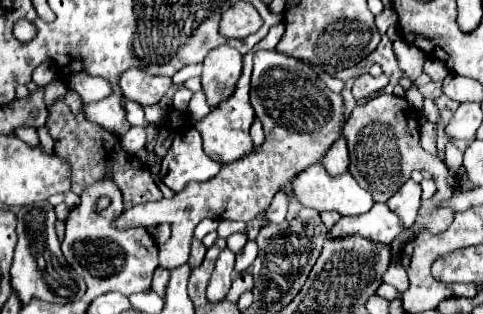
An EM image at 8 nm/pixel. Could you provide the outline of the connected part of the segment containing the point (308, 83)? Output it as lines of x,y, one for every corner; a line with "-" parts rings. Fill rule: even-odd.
257,51
253,77
251,77
251,107
255,117
263,123
265,143
261,149
249,153
241,161
223,165
221,171
205,183
189,183
173,199
161,199
153,203
141,203
127,209
119,219
117,227
155,227
159,223
171,225
171,239
158,245
158,260
161,267
175,269
187,263
191,253
193,229
201,219
209,217
215,221
253,221
261,217
273,195
283,189
303,169
319,163
327,153
329,145
337,141
343,129
343,99
329,91
317,75
293,57
279,55
275,51

